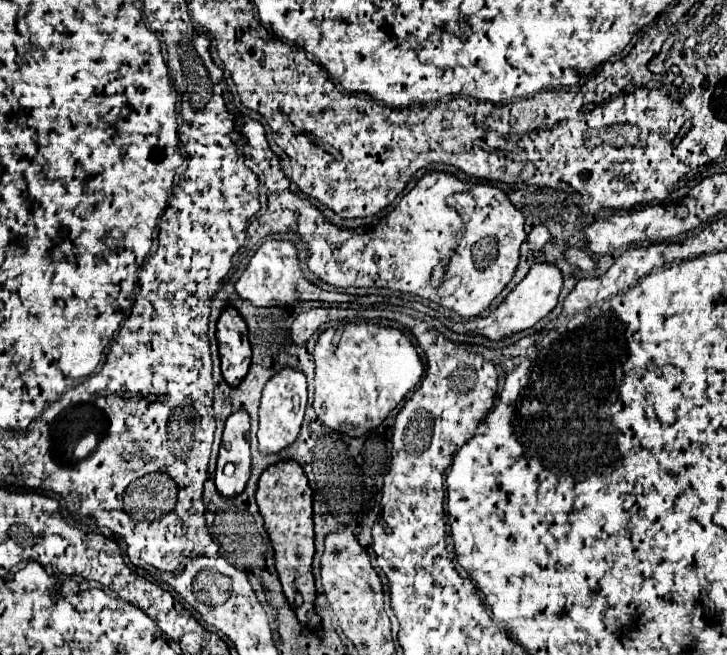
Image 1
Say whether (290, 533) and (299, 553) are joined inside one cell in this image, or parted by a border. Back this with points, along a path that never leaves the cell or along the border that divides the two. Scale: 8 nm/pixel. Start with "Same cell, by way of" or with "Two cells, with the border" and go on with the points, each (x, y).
Same cell, by way of (297, 539), (302, 548)

